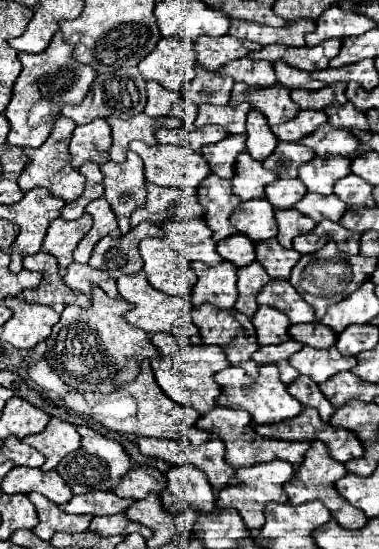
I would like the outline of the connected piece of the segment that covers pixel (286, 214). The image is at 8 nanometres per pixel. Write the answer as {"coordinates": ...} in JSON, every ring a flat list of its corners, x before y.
{"coordinates":[[278,209,276,223,278,223,278,237,276,239,286,249,292,249,294,237,310,233,316,227,316,223,310,217,298,213,296,209]]}

